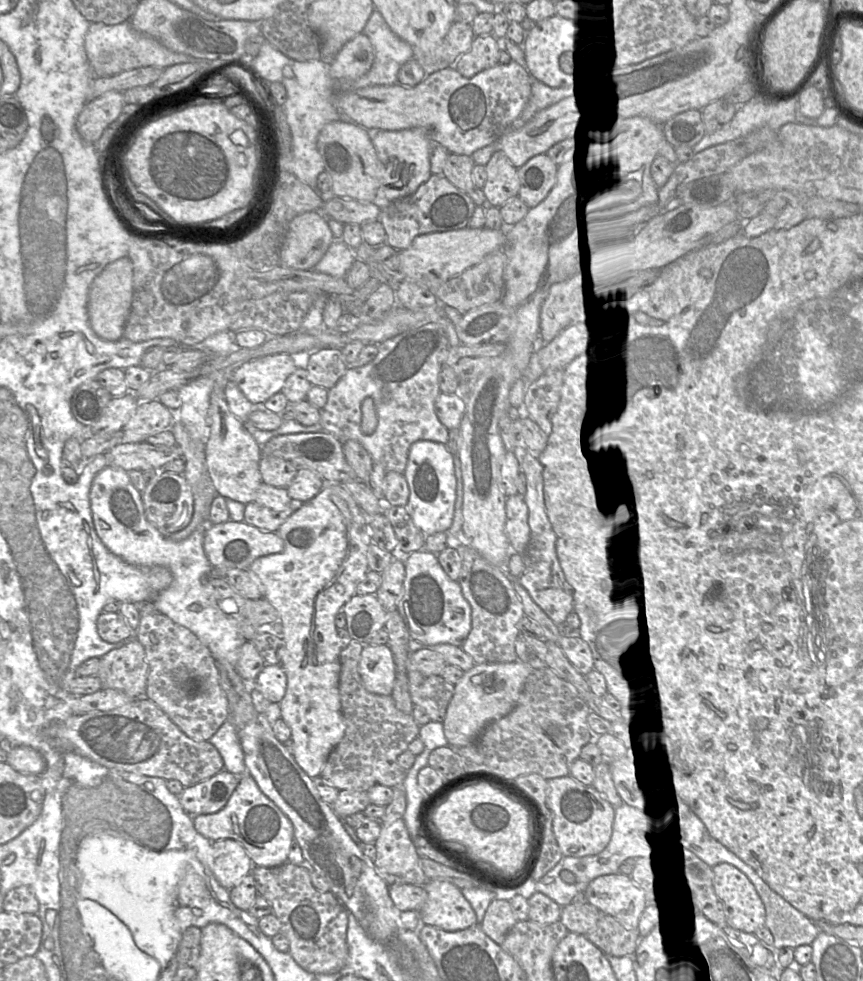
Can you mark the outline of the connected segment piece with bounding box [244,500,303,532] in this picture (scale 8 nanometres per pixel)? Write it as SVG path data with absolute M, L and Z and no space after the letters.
M293 500L289 508L284 511L276 511L260 505L256 501L249 502L245 505L244 521L259 529L276 532L302 504L301 501Z

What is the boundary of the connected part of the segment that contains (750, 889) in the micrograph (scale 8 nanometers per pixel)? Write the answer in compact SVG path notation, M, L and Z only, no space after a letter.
M729 863L713 866L712 890L725 913L728 925L746 933L754 933L765 926L765 906L755 886L741 870Z

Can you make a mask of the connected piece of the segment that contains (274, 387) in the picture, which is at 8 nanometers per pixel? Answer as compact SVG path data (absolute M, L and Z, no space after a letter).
M269 354L243 363L230 373L230 379L236 383L245 397L252 403L264 403L272 395L281 392L286 379L299 365L299 359L287 354Z

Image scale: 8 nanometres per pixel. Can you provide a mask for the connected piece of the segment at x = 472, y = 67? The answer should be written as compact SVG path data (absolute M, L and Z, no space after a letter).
M477 35L470 48L462 54L453 67L464 77L472 77L478 72L499 63L500 48L493 35Z

